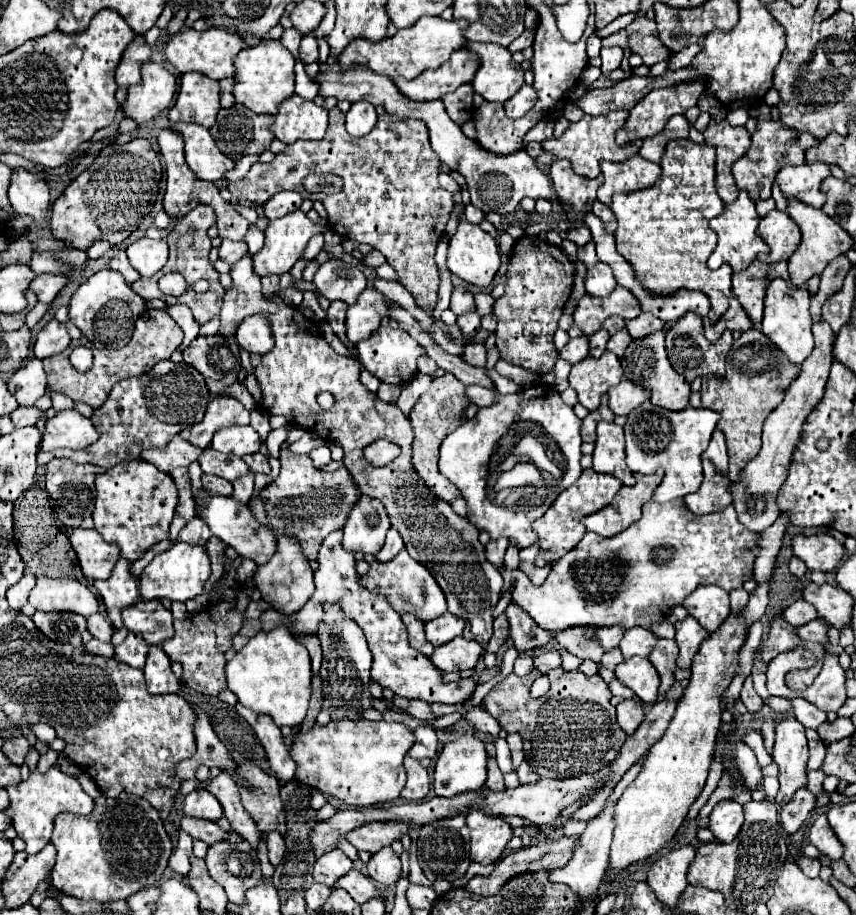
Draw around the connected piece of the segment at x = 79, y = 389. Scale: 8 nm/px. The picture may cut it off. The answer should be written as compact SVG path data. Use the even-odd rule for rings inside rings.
M146 309L142 313L142 317L138 317L136 321L136 329L134 335L130 339L130 343L118 351L114 349L96 349L86 337L80 337L76 341L72 341L68 345L68 349L64 349L62 353L44 359L44 369L48 373L48 389L68 395L74 401L82 401L86 405L90 405L92 409L98 409L106 399L110 389L114 387L114 383L126 379L126 377L134 377L134 375L142 375L146 371L150 371L158 361L162 359L170 359L170 355L178 349L178 345L182 343L182 329L176 325L176 321L166 313L166 311L154 311L154 309ZM74 347L90 347L94 353L94 367L88 373L78 373L70 361L68 355L72 353Z

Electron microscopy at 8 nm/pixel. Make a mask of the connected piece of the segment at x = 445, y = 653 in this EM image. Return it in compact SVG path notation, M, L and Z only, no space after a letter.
M454 637L444 645L438 645L430 657L434 667L440 671L464 671L474 669L482 653L482 645L476 641L466 641L464 637Z

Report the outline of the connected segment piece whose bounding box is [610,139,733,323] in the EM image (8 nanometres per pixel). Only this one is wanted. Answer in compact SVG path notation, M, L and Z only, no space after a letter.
M672 139L666 145L660 163L662 175L656 185L614 195L614 207L610 205L618 221L616 249L632 263L638 281L652 293L674 293L682 287L706 293L712 301L712 323L726 311L733 275L728 264L723 264L718 271L706 265L706 259L716 247L716 233L708 227L708 221L724 209L714 187L714 159L716 149L712 145Z

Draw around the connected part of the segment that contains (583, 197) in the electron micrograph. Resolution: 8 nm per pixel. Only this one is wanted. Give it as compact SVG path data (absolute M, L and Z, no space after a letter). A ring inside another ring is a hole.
M560 159L550 165L550 179L558 193L558 199L565 205L570 205L580 219L592 211L598 187L602 185L602 175L586 179L574 173L568 159Z

